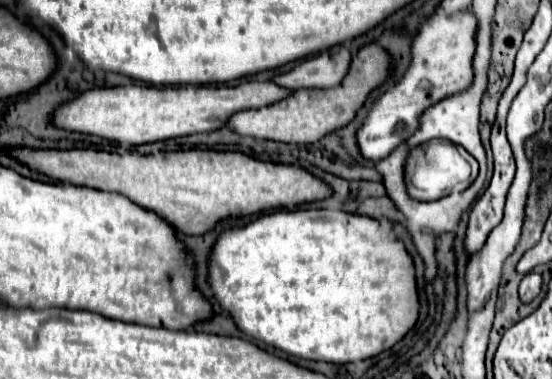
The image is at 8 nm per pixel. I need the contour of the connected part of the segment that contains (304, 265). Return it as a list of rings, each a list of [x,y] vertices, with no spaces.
[[[336,209],[276,211],[260,215],[246,227],[224,231],[214,245],[210,285],[244,333],[314,361],[352,363],[376,357],[394,347],[420,315],[414,261],[390,225]]]

